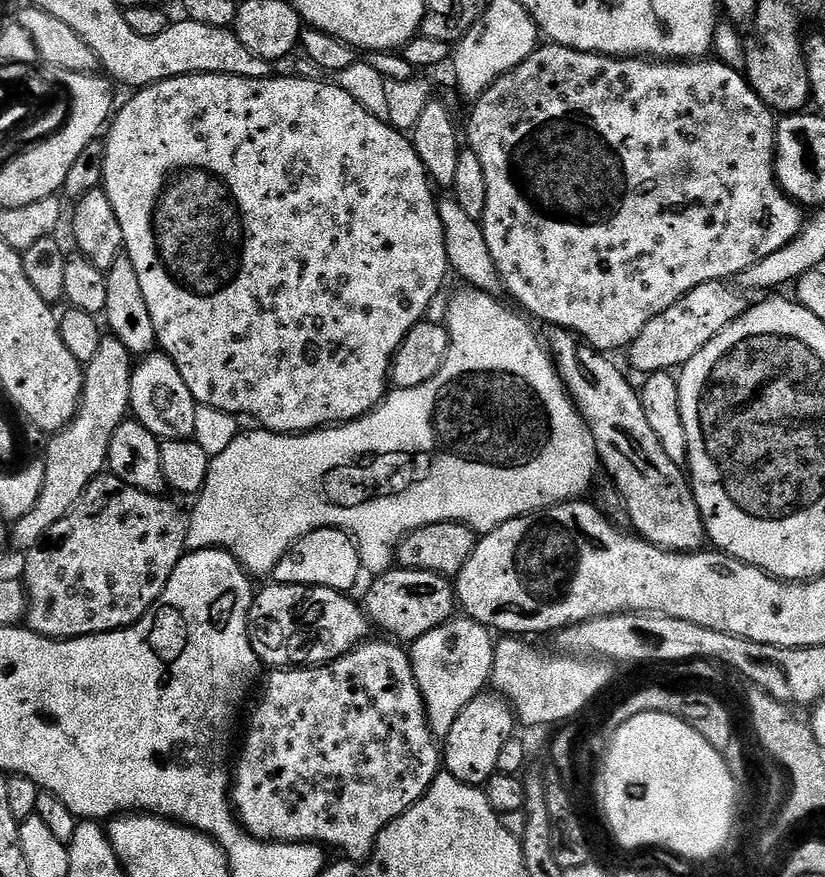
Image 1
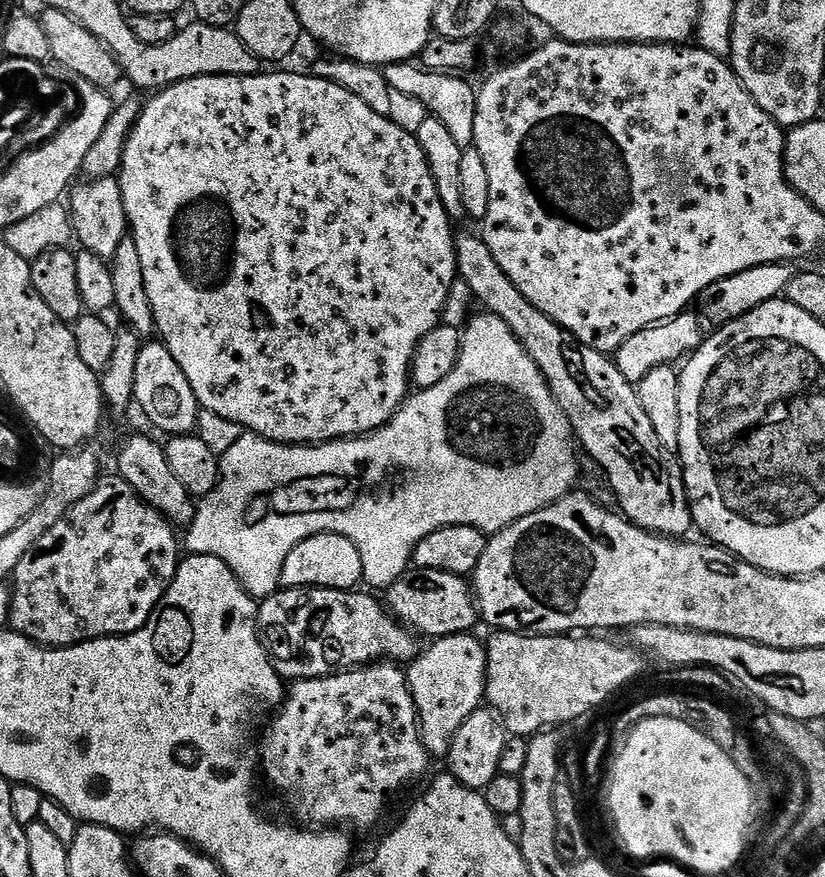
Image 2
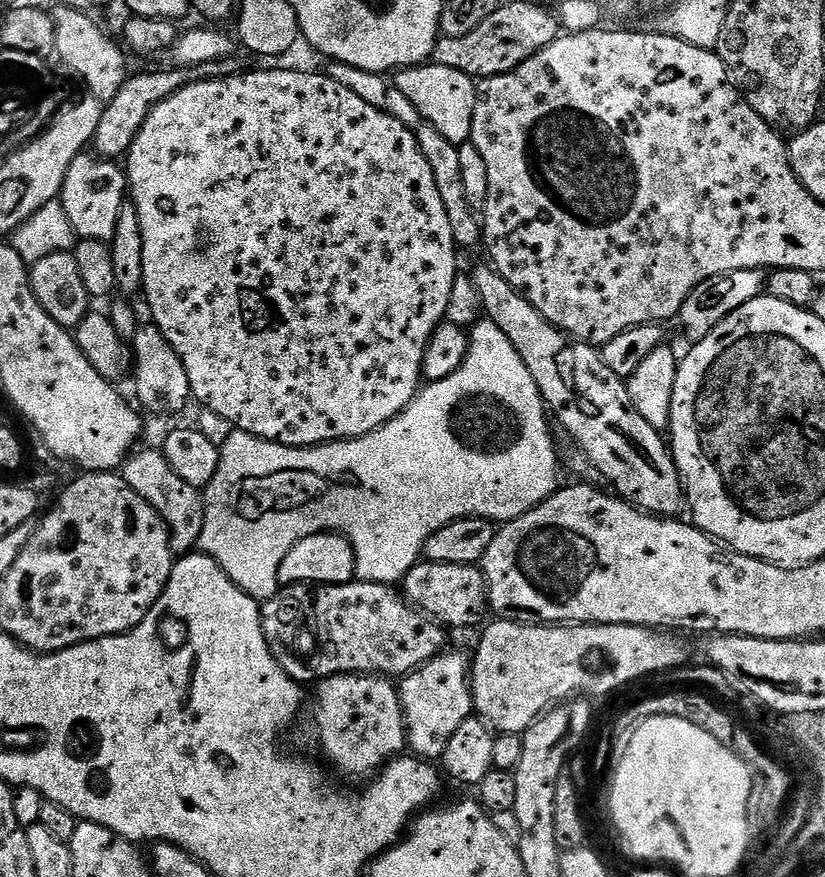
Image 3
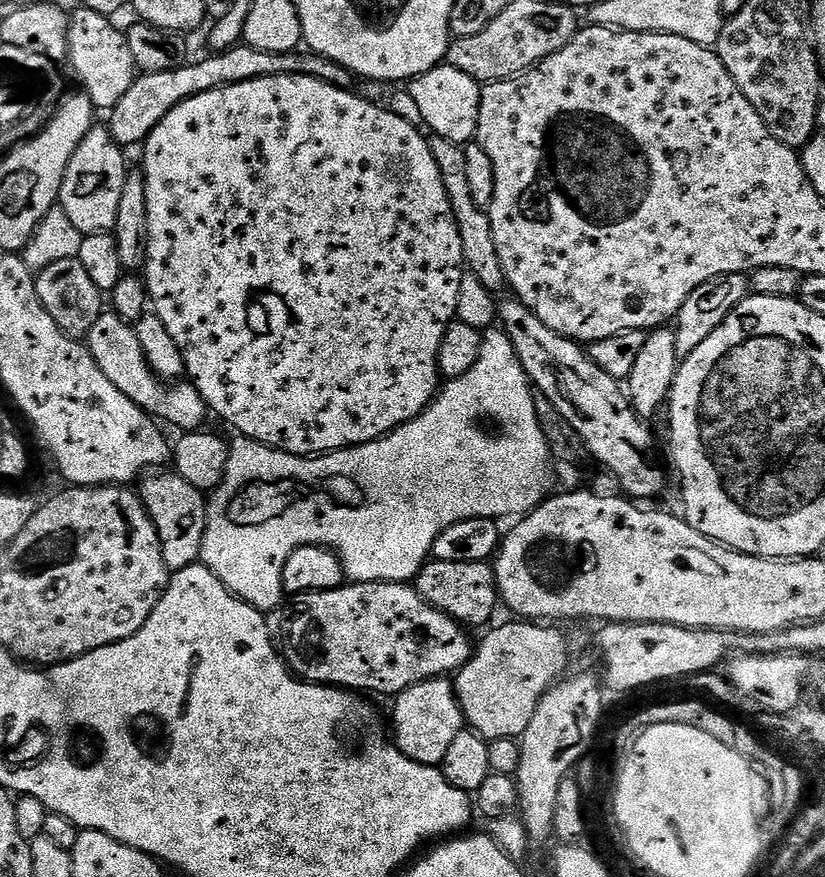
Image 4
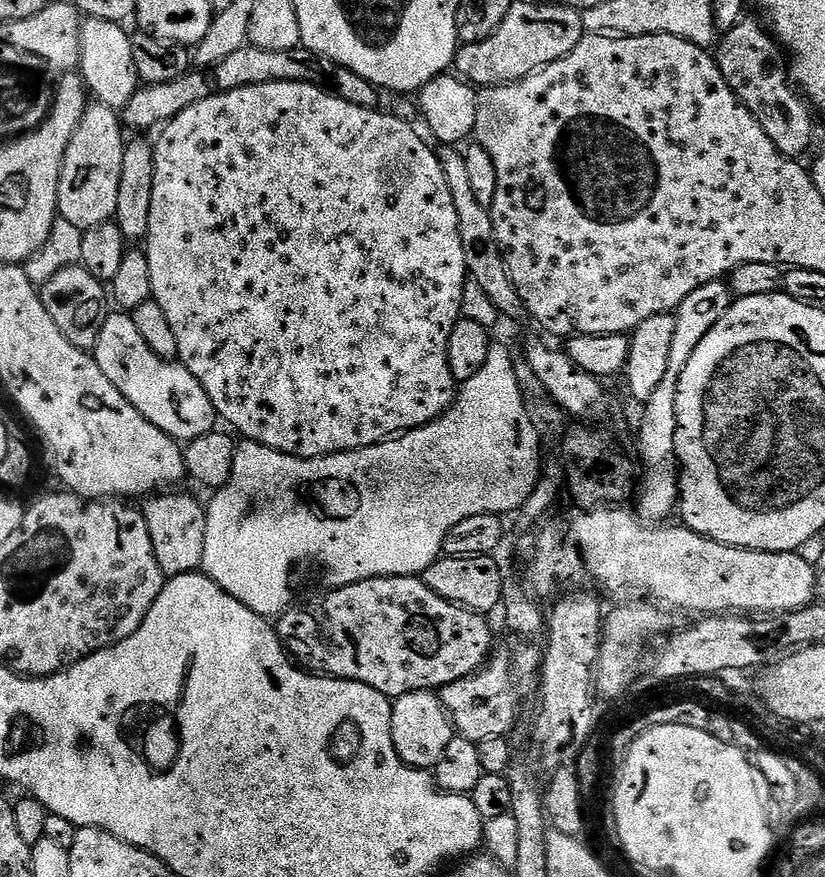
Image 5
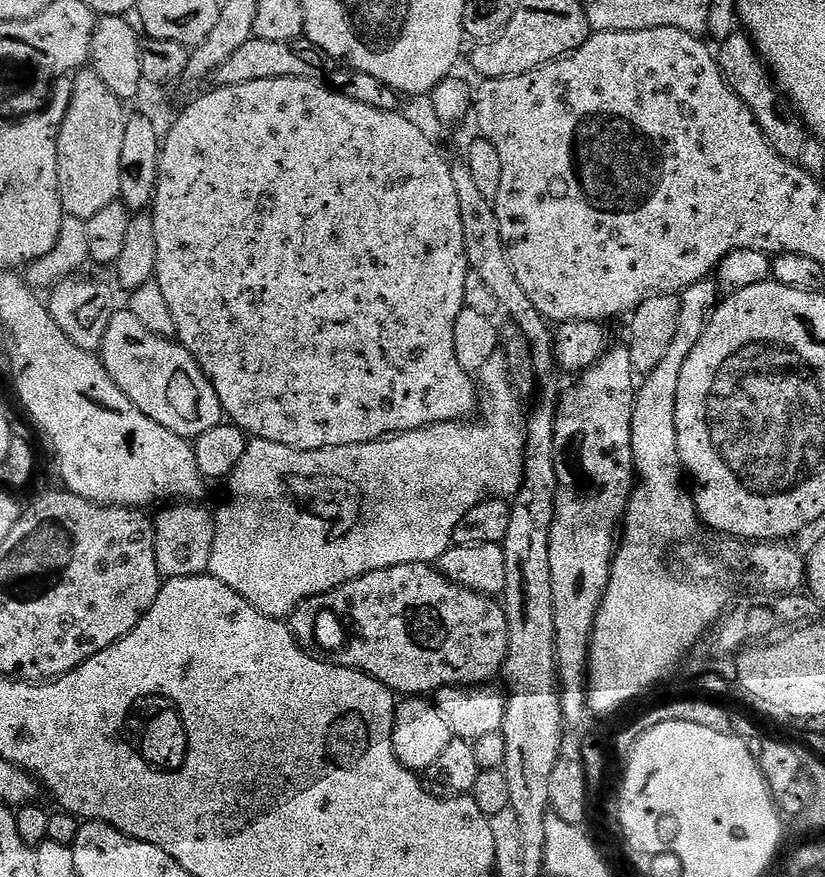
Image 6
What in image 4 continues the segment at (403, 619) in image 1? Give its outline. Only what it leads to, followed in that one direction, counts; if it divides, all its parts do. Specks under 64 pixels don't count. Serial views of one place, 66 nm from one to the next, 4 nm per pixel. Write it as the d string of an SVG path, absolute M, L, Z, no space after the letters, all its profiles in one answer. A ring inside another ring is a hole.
M435 558L420 569L414 581L416 593L432 608L442 610L465 626L487 625L501 603L496 589L496 570L488 562L442 562Z

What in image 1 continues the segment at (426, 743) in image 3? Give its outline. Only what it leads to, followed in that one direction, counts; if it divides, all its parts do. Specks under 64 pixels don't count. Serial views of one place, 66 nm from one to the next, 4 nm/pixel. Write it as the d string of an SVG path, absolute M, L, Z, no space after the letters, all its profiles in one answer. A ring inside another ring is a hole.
M453 618L411 641L414 678L424 699L428 725L437 738L448 736L458 714L489 687L496 649L492 636L493 633L476 620Z

